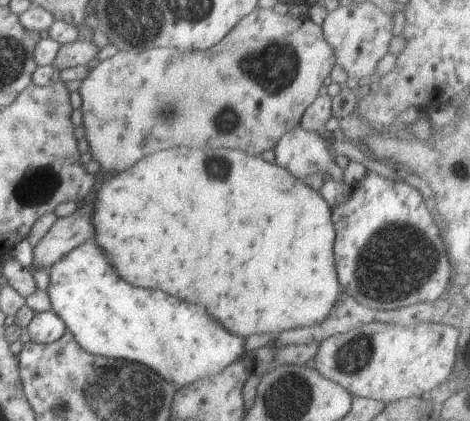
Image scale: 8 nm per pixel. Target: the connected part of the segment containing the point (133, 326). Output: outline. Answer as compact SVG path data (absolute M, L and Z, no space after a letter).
M94 238L83 242L57 260L48 269L48 273L50 310L64 321L65 327L74 335L76 342L93 355L142 363L154 369L156 374L160 373L162 378L173 383L175 388L179 388L186 386L186 383L221 373L229 364L246 354L247 338L220 328L204 308L186 304L158 290L144 290L124 282L114 270L114 266L110 266L108 257L99 249Z

